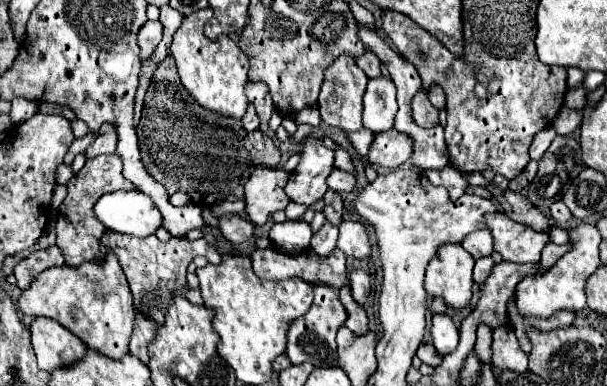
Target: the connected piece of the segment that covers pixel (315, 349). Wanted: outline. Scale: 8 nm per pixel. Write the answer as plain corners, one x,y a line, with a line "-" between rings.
314,285
314,303
306,315
294,319
288,329
288,345
286,357
292,365
300,365
304,361
312,363
314,367
334,367
338,365
336,355
336,331
346,321
346,309
338,299
338,293
326,285

